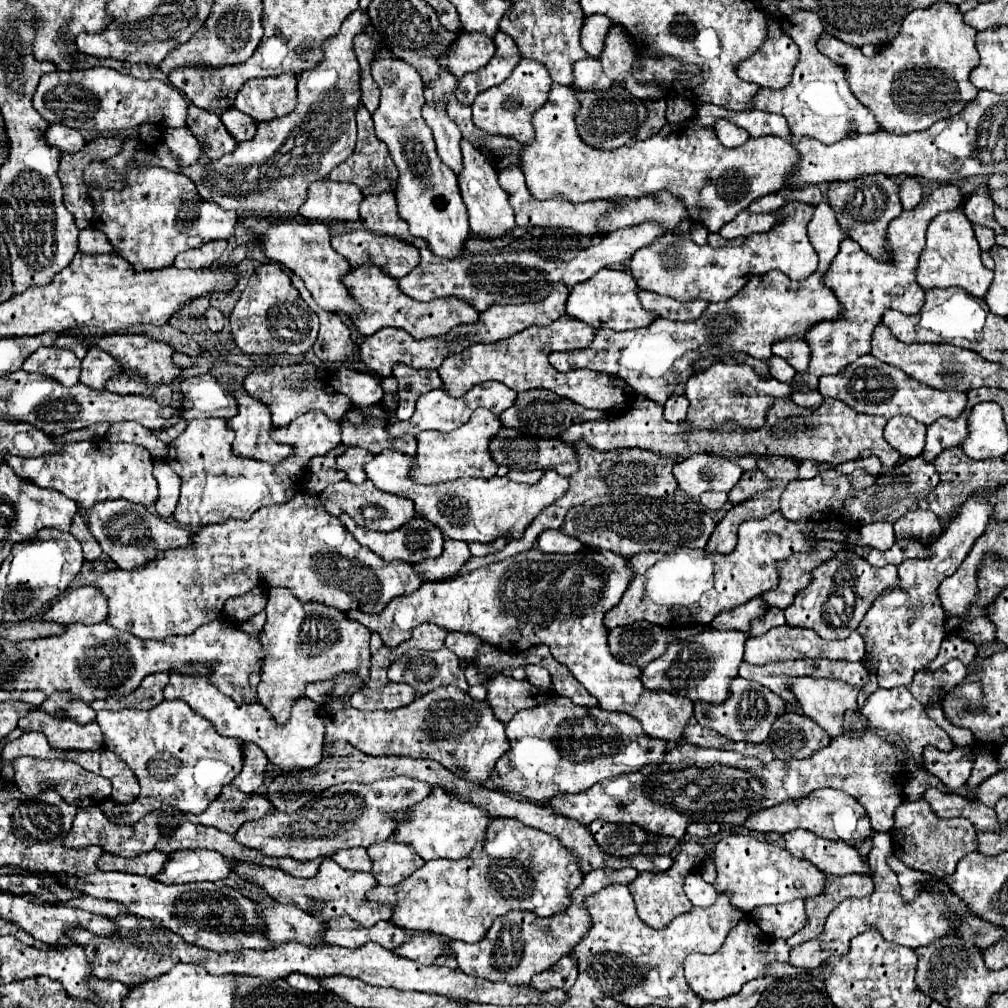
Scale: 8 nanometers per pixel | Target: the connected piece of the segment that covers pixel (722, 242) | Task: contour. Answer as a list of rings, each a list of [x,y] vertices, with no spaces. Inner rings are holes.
[[[711,232],[709,234],[709,244],[713,246],[713,248],[721,248],[721,246],[739,246],[739,244],[743,244],[743,238],[735,238],[735,240],[725,240],[723,236],[719,236],[719,232]]]

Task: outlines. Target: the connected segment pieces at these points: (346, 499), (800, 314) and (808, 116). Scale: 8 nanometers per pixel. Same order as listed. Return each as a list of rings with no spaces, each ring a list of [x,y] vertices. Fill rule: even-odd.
[[[349,480],[343,482],[335,482],[329,484],[321,494],[319,494],[321,504],[325,506],[325,510],[333,516],[339,514],[349,514],[359,526],[367,528],[367,530],[379,530],[379,532],[391,532],[391,530],[399,530],[403,524],[407,524],[407,520],[415,518],[415,506],[411,504],[411,500],[401,498],[401,496],[393,496],[387,492],[381,492],[379,488],[375,488],[371,484],[371,480],[367,480],[361,486],[351,484]]]
[[[827,202],[817,204],[813,220],[809,224],[809,238],[819,254],[819,268],[813,276],[803,282],[793,282],[779,270],[765,276],[753,276],[747,286],[731,300],[709,304],[703,316],[695,322],[673,322],[665,318],[655,318],[649,326],[629,332],[597,330],[591,348],[553,352],[549,362],[559,370],[567,372],[573,368],[589,368],[603,374],[613,374],[625,380],[645,398],[665,404],[673,394],[685,394],[685,382],[693,374],[693,364],[701,358],[723,356],[743,352],[761,360],[771,358],[771,344],[781,338],[797,336],[805,338],[805,332],[823,320],[833,320],[843,312],[843,306],[835,294],[823,284],[823,272],[839,252],[839,242],[847,234],[835,222],[835,214]]]
[[[807,10],[797,12],[783,20],[783,32],[789,34],[801,50],[801,58],[793,70],[793,80],[783,90],[761,88],[755,94],[753,108],[781,114],[789,124],[789,132],[793,134],[793,140],[813,138],[823,144],[835,144],[837,140],[843,140],[851,130],[859,134],[877,132],[879,124],[873,120],[871,112],[867,112],[867,108],[863,108],[863,104],[849,90],[843,68],[835,66],[827,56],[823,56],[817,50],[815,42],[823,32],[819,16]]]

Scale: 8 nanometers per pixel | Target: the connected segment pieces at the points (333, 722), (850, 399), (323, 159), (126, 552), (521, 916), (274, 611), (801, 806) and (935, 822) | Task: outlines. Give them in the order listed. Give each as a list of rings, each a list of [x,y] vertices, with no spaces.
[[[455,686],[437,688],[415,698],[409,706],[391,712],[361,712],[355,708],[339,710],[325,718],[325,738],[345,740],[369,756],[431,758],[473,784],[483,784],[495,762],[509,748],[505,726],[493,716],[489,702],[477,702]]]
[[[871,354],[857,358],[853,364],[849,364],[835,376],[821,376],[819,392],[827,398],[843,400],[847,406],[863,414],[875,414],[875,416],[885,416],[885,418],[905,414],[925,426],[933,424],[941,416],[957,418],[965,410],[965,404],[967,404],[967,396],[963,392],[943,392],[943,390],[929,388],[913,380],[911,376],[907,376],[903,370],[883,364]]]
[[[357,10],[353,12],[341,26],[339,34],[325,40],[323,44],[323,52],[325,58],[323,62],[301,74],[299,78],[299,100],[297,100],[297,108],[279,118],[279,120],[271,120],[271,122],[261,122],[257,126],[257,134],[251,140],[241,142],[235,152],[221,156],[219,160],[199,160],[187,168],[181,168],[181,164],[175,160],[175,156],[171,156],[171,152],[167,152],[163,142],[157,142],[153,148],[137,152],[135,160],[139,160],[139,164],[151,164],[151,166],[161,166],[173,172],[181,172],[183,176],[191,178],[191,182],[195,182],[195,188],[199,192],[199,196],[207,202],[215,202],[221,208],[229,208],[229,210],[251,210],[251,212],[271,212],[271,214],[293,214],[301,208],[303,200],[307,198],[307,188],[311,182],[315,180],[323,180],[335,166],[339,166],[343,160],[347,160],[353,150],[355,150],[355,140],[357,140],[357,126],[355,126],[355,110],[359,106],[359,98],[361,98],[361,70],[359,70],[359,62],[355,58],[353,52],[353,38],[355,34],[363,32],[365,24],[369,22],[369,16],[365,10]]]
[[[105,500],[101,504],[95,504],[93,508],[79,508],[79,514],[83,514],[83,518],[87,520],[89,532],[95,534],[95,540],[99,542],[103,552],[123,570],[133,570],[151,562],[159,550],[163,552],[191,544],[191,534],[187,530],[163,520],[157,514],[151,514],[143,506],[129,500]]]
[[[633,868],[591,870],[589,874],[583,876],[581,886],[571,892],[571,904],[567,906],[567,910],[551,918],[539,918],[533,912],[531,914],[529,912],[509,912],[493,922],[493,926],[489,928],[487,936],[481,942],[467,944],[467,942],[457,942],[457,940],[447,940],[449,950],[455,954],[459,968],[465,974],[487,978],[493,982],[509,982],[509,984],[527,986],[533,974],[539,974],[551,968],[557,960],[571,954],[573,946],[585,936],[587,928],[591,928],[589,914],[583,910],[583,900],[615,882],[627,886],[637,876],[639,872]]]
[[[271,588],[265,610],[267,622],[261,632],[263,664],[257,698],[279,726],[289,720],[293,702],[305,698],[307,684],[331,680],[343,672],[361,680],[369,678],[371,632],[363,624],[349,620],[343,612],[325,604],[299,604],[299,600],[287,588]]]
[[[831,788],[815,790],[811,792],[811,796],[805,796],[795,804],[779,804],[775,808],[765,808],[763,812],[755,812],[755,816],[749,816],[745,820],[743,828],[755,832],[777,832],[777,834],[801,828],[827,840],[843,840],[849,846],[859,846],[861,840],[867,840],[873,834],[869,816],[863,810],[863,806],[855,798],[847,796],[847,792],[839,792]]]
[[[925,800],[903,802],[895,810],[895,826],[899,828],[899,834],[893,838],[895,856],[903,864],[937,878],[953,874],[957,862],[969,852],[977,850],[977,832],[971,822],[965,818],[939,820]]]

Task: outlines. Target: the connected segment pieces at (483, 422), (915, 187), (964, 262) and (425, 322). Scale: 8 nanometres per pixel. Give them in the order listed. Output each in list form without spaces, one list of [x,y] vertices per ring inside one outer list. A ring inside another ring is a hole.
[[[477,408],[475,414],[467,424],[453,430],[451,434],[437,434],[437,432],[421,432],[417,436],[417,456],[415,464],[411,466],[411,476],[417,484],[441,484],[447,480],[457,480],[463,476],[475,478],[491,478],[497,474],[499,464],[491,460],[489,442],[497,436],[501,428],[499,416],[485,408]]]
[[[907,176],[901,184],[899,184],[899,196],[901,196],[901,204],[905,210],[913,210],[919,202],[921,202],[921,184],[917,182],[917,178]]]
[[[961,210],[937,214],[927,228],[927,244],[919,256],[917,266],[919,286],[923,290],[959,286],[973,294],[975,298],[983,298],[991,280],[993,272],[981,264],[981,250],[973,232],[973,224],[965,218],[965,214]]]
[[[369,262],[365,266],[349,270],[343,276],[343,284],[349,290],[349,294],[355,298],[355,302],[361,306],[361,314],[357,314],[353,322],[363,336],[371,336],[381,328],[395,326],[407,330],[415,340],[423,340],[423,338],[447,334],[451,328],[459,324],[475,324],[475,320],[479,318],[479,312],[475,312],[471,304],[465,304],[455,296],[439,298],[431,302],[415,302],[409,296],[403,296],[403,292],[399,292],[397,288],[397,280],[387,276],[381,268],[375,268],[375,264]]]

